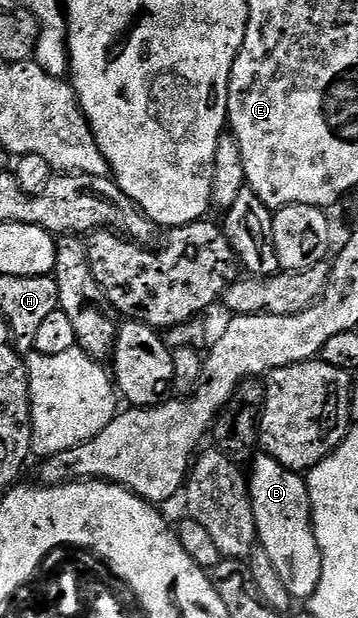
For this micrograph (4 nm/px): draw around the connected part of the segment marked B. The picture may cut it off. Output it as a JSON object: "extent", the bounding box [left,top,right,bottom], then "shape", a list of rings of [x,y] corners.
{"extent":[247,455,322,602],"shape":[[[267,455],[257,456],[251,462],[247,479],[259,548],[270,555],[270,563],[274,563],[293,602],[307,602],[314,591],[318,591],[318,583],[322,579],[322,555],[312,530],[308,482],[301,474],[282,467],[278,459]]]}

